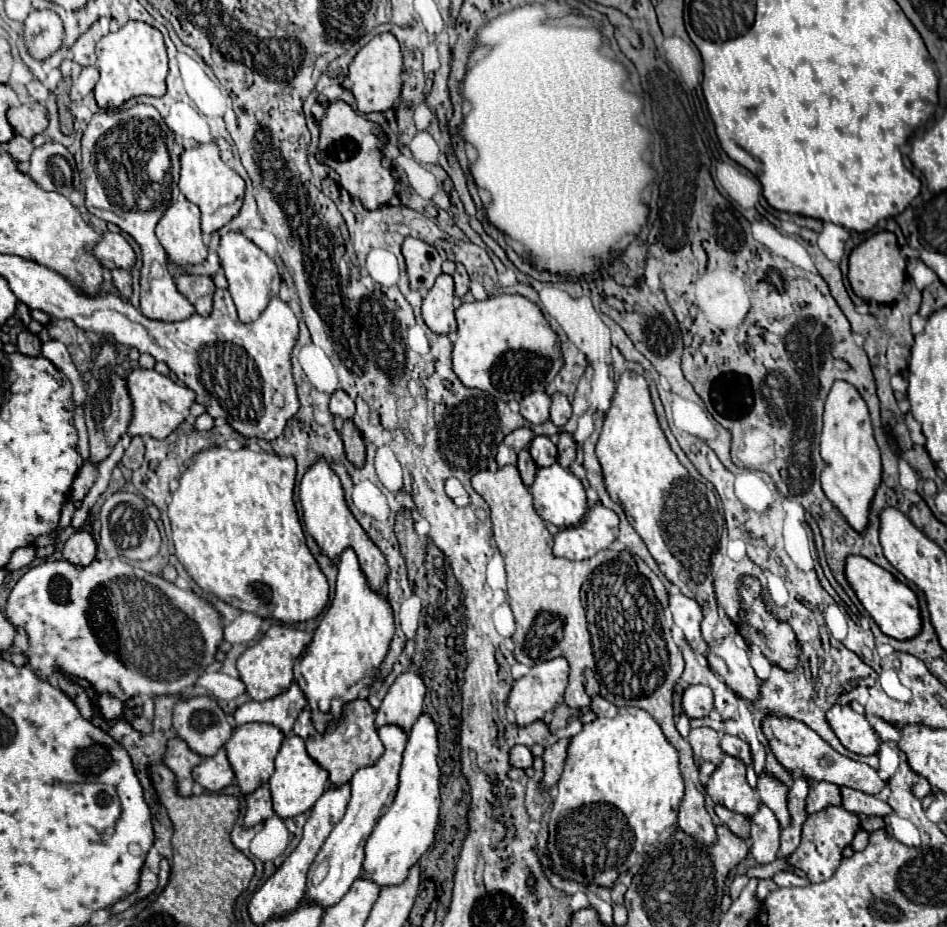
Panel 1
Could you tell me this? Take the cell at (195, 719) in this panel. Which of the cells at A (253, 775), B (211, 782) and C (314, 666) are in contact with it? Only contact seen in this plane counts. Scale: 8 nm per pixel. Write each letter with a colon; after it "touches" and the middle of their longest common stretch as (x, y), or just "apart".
A: touches (231, 735)
B: touches (215, 754)
C: apart

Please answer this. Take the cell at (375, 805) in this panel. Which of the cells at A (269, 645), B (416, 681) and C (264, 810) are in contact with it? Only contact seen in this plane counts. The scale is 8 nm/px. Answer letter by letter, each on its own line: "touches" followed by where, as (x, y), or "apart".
A: apart
B: touches (394, 723)
C: apart

